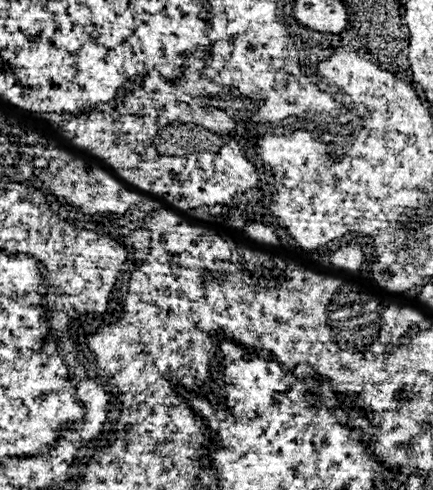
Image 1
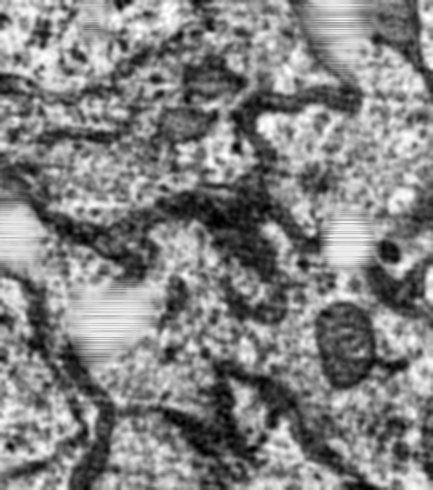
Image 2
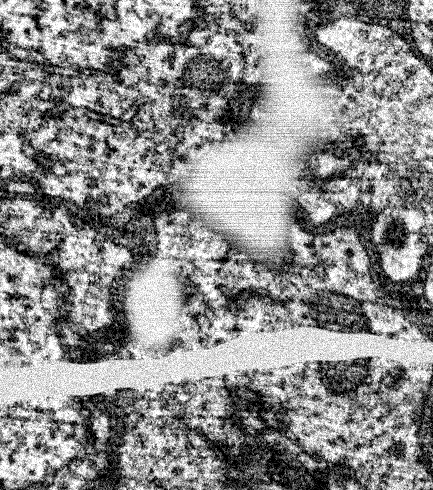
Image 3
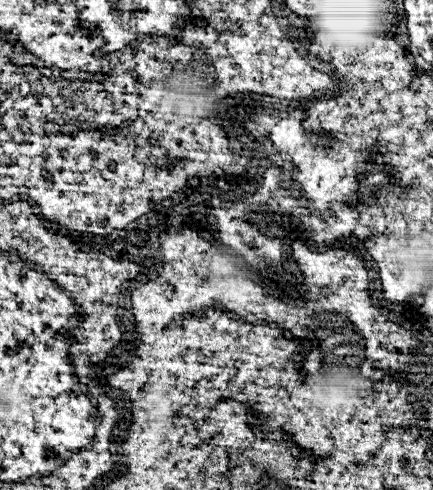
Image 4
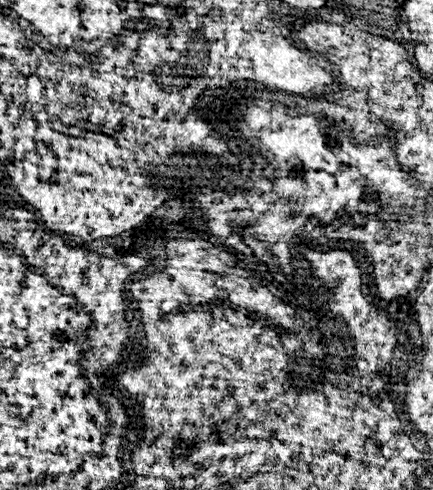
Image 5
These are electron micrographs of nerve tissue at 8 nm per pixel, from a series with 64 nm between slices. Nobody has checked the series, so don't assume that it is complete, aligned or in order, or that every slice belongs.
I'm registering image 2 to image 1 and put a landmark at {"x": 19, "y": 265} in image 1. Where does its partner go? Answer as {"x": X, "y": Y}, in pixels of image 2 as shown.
{"x": 0, "y": 287}

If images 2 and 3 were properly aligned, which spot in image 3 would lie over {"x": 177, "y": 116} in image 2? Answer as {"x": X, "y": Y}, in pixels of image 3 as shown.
{"x": 184, "y": 109}

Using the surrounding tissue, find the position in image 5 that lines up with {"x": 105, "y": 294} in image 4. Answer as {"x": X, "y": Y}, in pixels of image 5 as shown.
{"x": 104, "y": 291}

